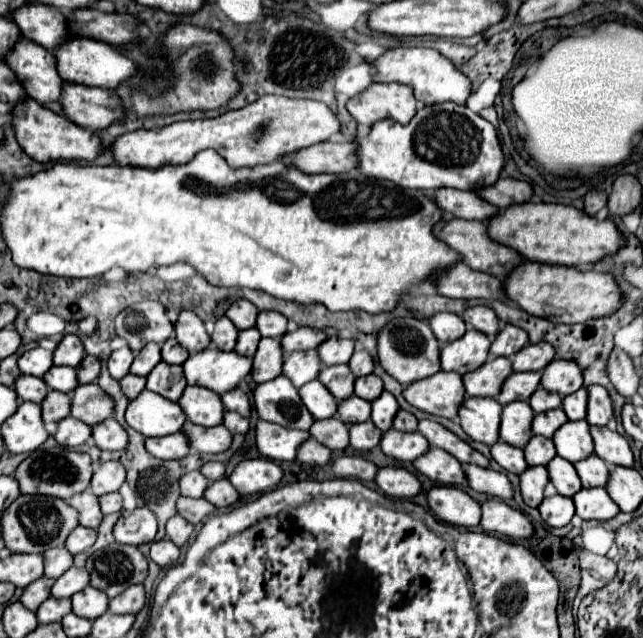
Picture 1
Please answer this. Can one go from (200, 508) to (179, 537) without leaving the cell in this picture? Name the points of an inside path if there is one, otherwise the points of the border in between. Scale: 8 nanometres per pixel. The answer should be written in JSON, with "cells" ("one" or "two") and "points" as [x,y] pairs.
{"cells":"two","points":[[178,514],[181,515],[181,517],[187,519],[189,523],[195,525]]}

